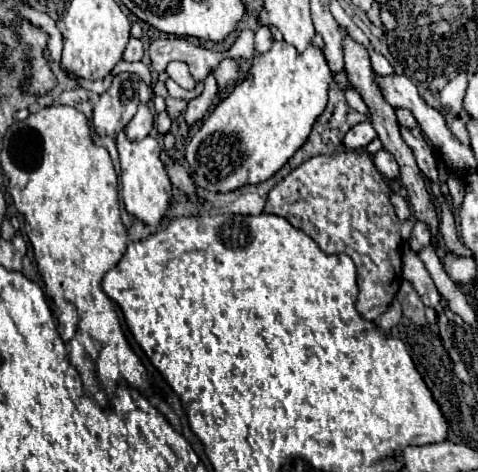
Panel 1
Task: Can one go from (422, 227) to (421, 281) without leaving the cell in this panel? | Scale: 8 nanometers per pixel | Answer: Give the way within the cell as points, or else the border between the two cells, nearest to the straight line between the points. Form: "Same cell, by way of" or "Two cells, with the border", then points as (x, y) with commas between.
Two cells, with the border (406, 242), (407, 245), (409, 245), (409, 247), (414, 252), (418, 253)

